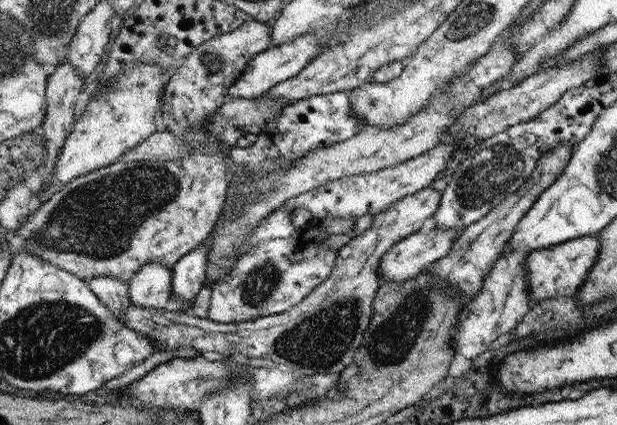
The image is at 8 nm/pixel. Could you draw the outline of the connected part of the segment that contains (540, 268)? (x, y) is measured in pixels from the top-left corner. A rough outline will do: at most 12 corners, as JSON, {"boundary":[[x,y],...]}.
{"boundary":[[599,234],[529,253],[533,303],[576,293],[596,262]]}

